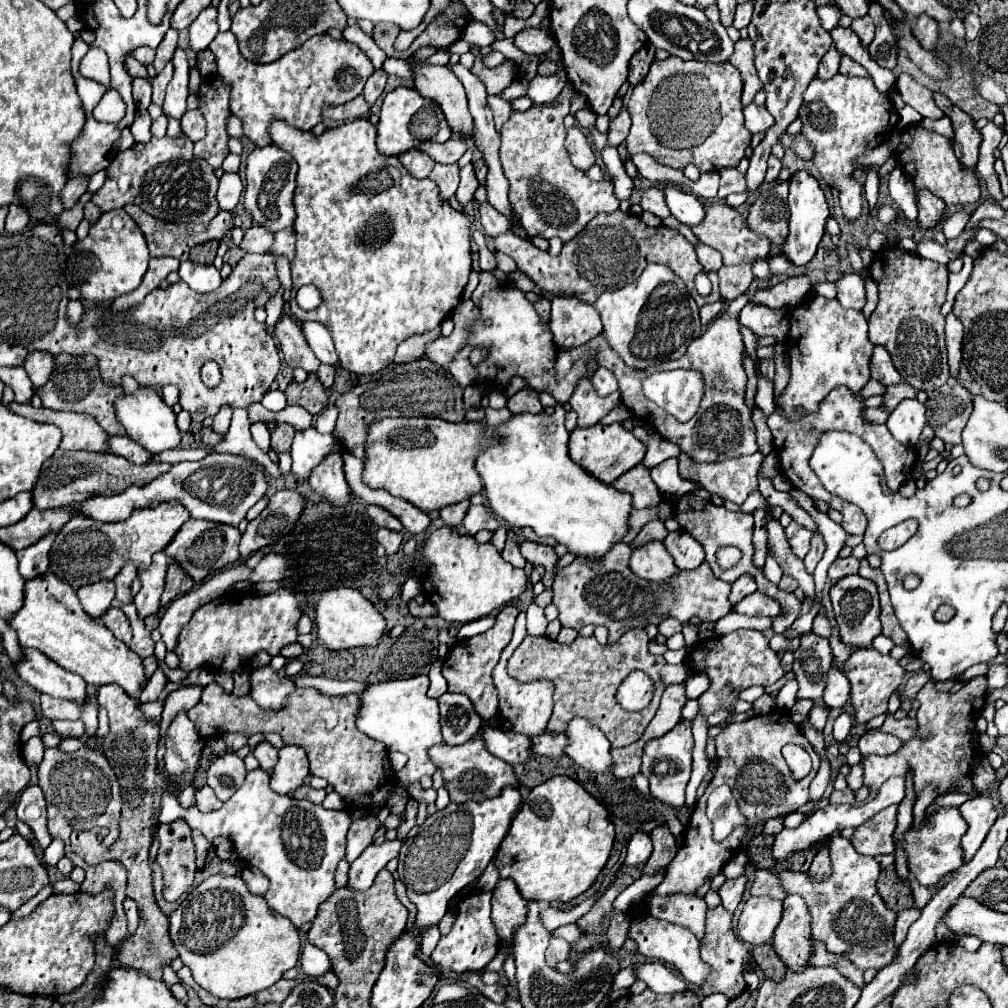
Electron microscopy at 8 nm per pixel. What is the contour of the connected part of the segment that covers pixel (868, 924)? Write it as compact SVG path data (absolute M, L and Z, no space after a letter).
M833 837L831 839L829 857L831 857L831 875L825 881L811 881L811 877L805 875L805 873L783 871L783 873L779 873L783 887L785 887L785 891L797 893L807 901L811 917L813 917L813 921L811 921L813 939L823 941L829 953L843 953L859 969L871 967L871 969L881 971L883 967L887 967L889 963L893 963L897 959L897 945L893 941L893 929L895 929L897 913L887 909L887 905L883 903L883 899L879 897L877 887L875 887L881 867L877 865L877 861L873 857L857 853L845 837Z

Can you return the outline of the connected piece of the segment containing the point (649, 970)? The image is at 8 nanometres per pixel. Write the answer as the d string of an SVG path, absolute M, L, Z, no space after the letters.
M637 963L637 977L655 993L685 993L687 983L663 963Z

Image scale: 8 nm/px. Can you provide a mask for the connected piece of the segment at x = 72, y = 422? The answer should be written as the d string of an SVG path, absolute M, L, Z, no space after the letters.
M9 403L7 405L11 411L17 415L29 417L33 421L43 421L43 423L53 423L63 431L63 441L61 449L85 449L85 451L97 451L97 453L109 453L107 445L107 431L95 421L93 415L87 413L61 413L61 411L51 411L45 407L33 407L33 405L19 405L19 403Z

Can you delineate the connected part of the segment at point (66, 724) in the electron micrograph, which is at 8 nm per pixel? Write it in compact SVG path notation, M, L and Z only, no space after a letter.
M77 719L77 721L53 721L53 729L57 735L61 737L81 737L85 733L85 727L83 723Z

